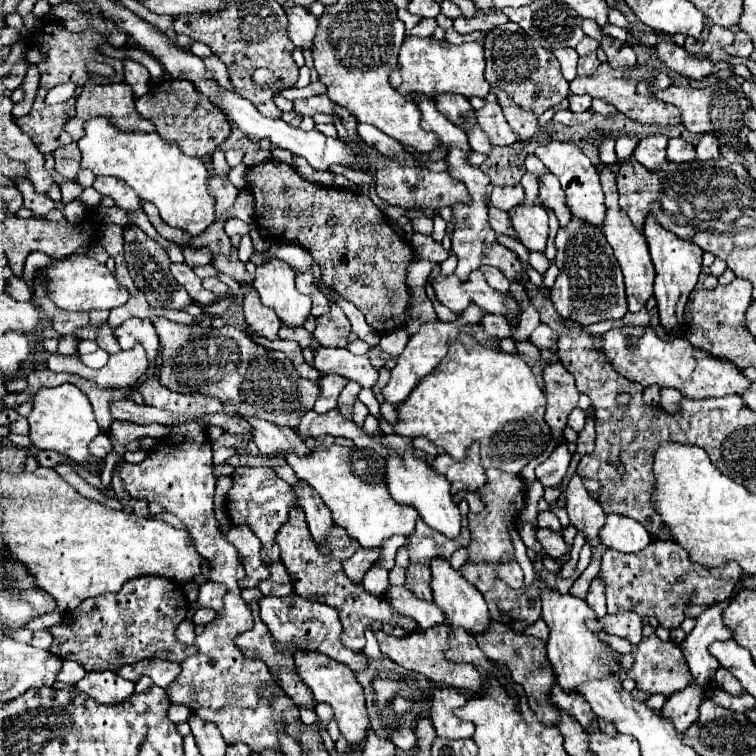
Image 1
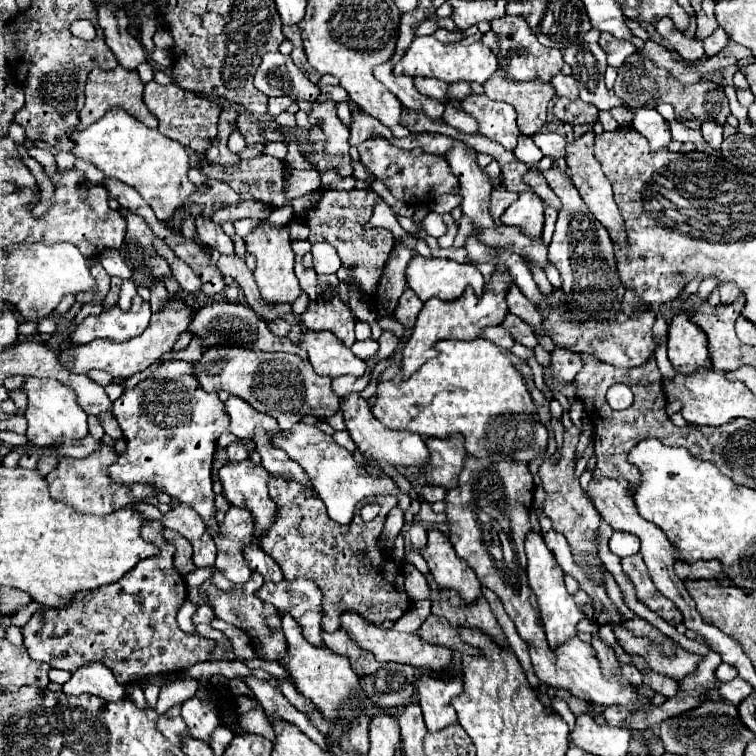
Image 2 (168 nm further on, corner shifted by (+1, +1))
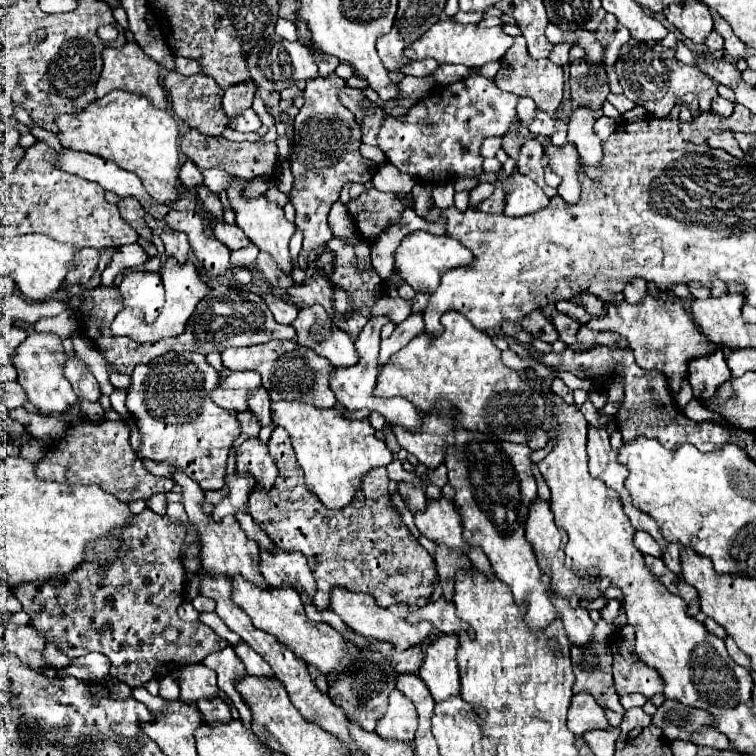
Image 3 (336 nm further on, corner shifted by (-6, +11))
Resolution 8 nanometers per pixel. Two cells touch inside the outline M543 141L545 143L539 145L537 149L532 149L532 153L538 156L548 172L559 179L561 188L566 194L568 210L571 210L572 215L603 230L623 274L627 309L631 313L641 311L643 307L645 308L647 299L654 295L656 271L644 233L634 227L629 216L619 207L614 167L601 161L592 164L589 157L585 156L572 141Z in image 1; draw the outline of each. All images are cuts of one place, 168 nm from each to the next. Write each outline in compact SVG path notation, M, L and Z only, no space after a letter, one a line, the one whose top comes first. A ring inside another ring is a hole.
M543 141L545 143L539 145L537 149L532 149L532 153L538 156L548 172L555 175L556 179L559 179L561 188L566 194L568 210L571 210L572 215L575 215L576 218L584 219L584 222L591 223L591 226L602 230L606 206L601 180L594 164L572 141Z
M601 161L594 164L604 194L604 202L606 206L605 217L602 222L602 230L607 238L612 251L614 251L615 259L619 262L620 269L624 278L625 298L627 301L627 309L631 313L637 313L645 308L647 299L654 295L654 279L656 271L650 257L649 247L644 237L644 233L638 231L634 227L629 216L626 215L618 203L618 188L616 185L616 172L614 167L606 165Z

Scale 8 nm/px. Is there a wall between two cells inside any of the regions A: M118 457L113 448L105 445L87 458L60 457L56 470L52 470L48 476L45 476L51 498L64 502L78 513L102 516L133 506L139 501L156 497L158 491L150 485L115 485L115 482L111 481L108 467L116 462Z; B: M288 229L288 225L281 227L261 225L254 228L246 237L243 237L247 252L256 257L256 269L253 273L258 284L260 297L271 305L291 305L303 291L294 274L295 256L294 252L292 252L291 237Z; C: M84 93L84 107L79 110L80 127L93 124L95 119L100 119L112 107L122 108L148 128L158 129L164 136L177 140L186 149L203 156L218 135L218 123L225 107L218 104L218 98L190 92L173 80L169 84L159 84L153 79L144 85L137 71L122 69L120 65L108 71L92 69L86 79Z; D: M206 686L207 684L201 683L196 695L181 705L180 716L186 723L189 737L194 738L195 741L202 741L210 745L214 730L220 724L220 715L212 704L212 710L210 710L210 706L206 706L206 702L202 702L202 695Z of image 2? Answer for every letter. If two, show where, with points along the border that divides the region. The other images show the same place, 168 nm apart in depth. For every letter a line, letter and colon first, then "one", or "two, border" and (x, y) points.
A: one
B: one
C: two, border (145, 85), (142, 90), (142, 101), (157, 119), (157, 128)
D: one

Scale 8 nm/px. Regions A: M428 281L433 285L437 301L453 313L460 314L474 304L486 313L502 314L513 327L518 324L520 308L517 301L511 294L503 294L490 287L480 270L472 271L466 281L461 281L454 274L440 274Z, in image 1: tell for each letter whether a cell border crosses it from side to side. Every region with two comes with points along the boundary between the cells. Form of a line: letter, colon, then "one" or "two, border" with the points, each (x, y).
A: one

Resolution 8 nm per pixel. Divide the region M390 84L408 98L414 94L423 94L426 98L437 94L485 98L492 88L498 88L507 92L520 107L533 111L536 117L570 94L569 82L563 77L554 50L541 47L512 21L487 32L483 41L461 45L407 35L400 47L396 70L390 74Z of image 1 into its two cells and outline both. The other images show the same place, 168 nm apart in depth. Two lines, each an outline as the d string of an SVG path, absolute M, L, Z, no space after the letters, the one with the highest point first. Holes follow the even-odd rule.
M508 21L484 36L485 80L492 88L507 92L520 107L533 111L536 117L561 103L570 94L569 82L564 79L554 50L545 49L535 39L524 34L516 23Z
M406 36L400 47L396 70L390 74L390 84L404 97L423 94L434 98L437 94L463 95L463 98L477 96L485 98L492 90L485 80L486 61L483 41L454 45L447 40L433 37Z

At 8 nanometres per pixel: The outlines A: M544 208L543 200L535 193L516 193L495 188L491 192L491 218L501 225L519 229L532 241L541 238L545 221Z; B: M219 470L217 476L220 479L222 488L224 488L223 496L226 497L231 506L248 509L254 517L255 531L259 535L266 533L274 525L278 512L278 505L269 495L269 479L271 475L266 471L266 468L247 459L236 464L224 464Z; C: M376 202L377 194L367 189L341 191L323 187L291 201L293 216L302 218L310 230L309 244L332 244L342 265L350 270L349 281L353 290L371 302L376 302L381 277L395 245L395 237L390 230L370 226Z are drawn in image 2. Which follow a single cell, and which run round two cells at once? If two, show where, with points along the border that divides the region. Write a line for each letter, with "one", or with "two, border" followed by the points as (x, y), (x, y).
A: two, border (519, 193), (498, 218), (499, 221)
B: one
C: one

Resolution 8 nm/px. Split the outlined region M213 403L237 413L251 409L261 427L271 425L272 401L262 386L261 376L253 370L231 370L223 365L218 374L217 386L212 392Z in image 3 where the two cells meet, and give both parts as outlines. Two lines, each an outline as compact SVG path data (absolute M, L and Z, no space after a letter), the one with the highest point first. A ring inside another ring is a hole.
M223 365L218 374L217 386L213 389L213 403L237 413L248 409L247 399L259 385L261 376L253 370L231 370Z
M259 385L247 399L248 409L251 409L253 413L257 415L261 427L271 425L273 419L271 416L271 404L272 401L267 392L267 389L262 385Z

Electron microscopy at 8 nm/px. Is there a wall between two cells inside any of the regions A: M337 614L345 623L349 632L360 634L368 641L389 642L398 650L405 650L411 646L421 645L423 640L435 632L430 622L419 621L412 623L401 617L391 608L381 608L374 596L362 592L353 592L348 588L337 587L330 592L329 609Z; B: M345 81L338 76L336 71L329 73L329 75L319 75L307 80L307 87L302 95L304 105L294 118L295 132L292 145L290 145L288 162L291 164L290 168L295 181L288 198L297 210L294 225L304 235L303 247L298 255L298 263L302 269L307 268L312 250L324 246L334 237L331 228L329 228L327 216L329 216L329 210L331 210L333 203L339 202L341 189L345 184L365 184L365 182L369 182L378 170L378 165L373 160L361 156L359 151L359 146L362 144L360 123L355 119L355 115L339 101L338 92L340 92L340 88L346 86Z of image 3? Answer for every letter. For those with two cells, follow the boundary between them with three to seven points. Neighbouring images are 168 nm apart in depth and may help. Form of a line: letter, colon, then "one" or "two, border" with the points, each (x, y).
A: one
B: one

